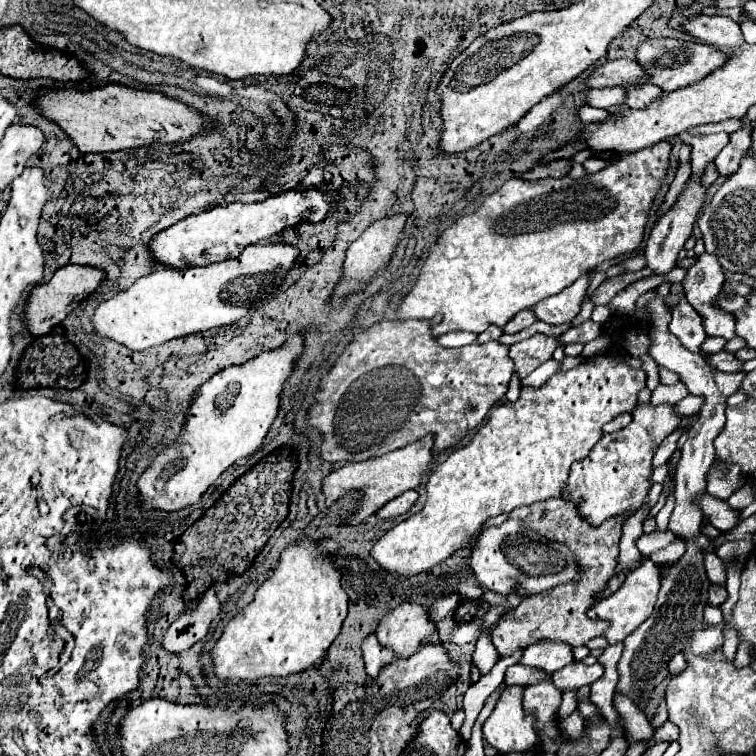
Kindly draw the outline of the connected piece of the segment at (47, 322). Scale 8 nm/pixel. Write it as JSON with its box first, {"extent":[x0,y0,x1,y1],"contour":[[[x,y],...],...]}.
{"extent":[24,265,104,337],"contour":[[[64,265],[60,267],[52,279],[48,283],[40,283],[30,291],[30,297],[26,301],[26,309],[24,309],[24,323],[26,329],[30,331],[30,335],[38,337],[38,335],[46,335],[52,327],[56,327],[58,323],[62,323],[66,319],[66,315],[82,301],[86,299],[92,291],[96,291],[96,287],[102,283],[104,279],[104,271],[96,269],[96,267],[88,267],[88,265]]]}

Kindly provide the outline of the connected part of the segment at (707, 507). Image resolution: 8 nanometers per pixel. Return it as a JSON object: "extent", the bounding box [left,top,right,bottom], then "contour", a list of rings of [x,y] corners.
{"extent":[696,493,738,533],"contour":[[[706,493],[696,499],[696,505],[702,509],[702,513],[708,517],[708,521],[722,533],[726,533],[738,525],[738,511],[728,507],[728,503],[722,499],[716,499]]]}

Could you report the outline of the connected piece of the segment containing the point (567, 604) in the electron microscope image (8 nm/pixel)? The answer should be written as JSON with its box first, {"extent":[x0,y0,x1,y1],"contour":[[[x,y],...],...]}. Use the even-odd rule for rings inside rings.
{"extent":[492,499,624,657],"contour":[[[546,499],[532,505],[522,505],[516,507],[510,517],[522,519],[528,527],[548,539],[566,543],[570,551],[576,553],[584,577],[578,583],[558,585],[556,589],[544,591],[540,595],[524,597],[522,603],[510,611],[510,615],[504,615],[498,621],[498,627],[494,627],[492,631],[492,643],[498,651],[498,657],[510,657],[512,653],[544,639],[578,647],[592,637],[600,637],[602,631],[606,631],[606,623],[594,623],[592,619],[586,619],[586,611],[596,601],[596,593],[600,593],[606,587],[606,581],[614,575],[624,519],[610,519],[610,523],[602,523],[602,527],[590,527],[578,515],[578,511],[570,507],[570,503],[564,503],[564,499]]]}

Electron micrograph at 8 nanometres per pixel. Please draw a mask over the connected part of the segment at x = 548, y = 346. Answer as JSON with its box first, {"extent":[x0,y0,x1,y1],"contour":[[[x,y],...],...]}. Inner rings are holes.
{"extent":[508,335,560,379],"contour":[[[534,335],[530,339],[514,343],[508,353],[510,359],[514,361],[514,373],[520,379],[524,379],[536,367],[548,361],[558,345],[560,345],[558,337],[546,337],[546,335]]]}

